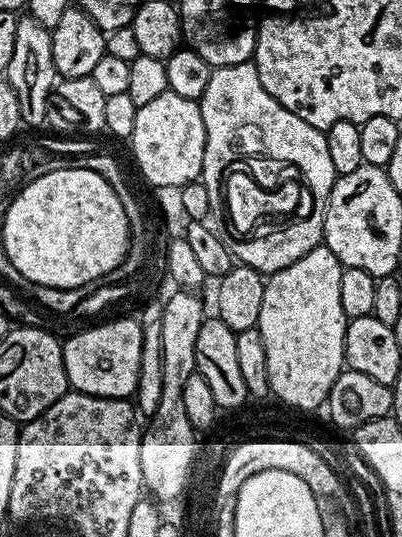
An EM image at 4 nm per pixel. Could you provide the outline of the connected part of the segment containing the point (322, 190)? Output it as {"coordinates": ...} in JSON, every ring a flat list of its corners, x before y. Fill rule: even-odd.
{"coordinates":[[252,62,213,68,210,82,206,82,206,90,198,103,202,122,206,126,206,146,200,180,207,186,207,193,210,194,210,202,213,205,219,201,216,186,220,168,247,157,250,148,260,148,290,158,293,167,298,169,314,198,312,219,297,224,296,228,288,228,288,231,281,231,279,235,243,239,240,242,223,232,220,234,222,246,226,246,226,250,230,250,230,254,239,263,258,270,261,274,286,270,286,266,294,266,294,262,310,254,310,250,321,247,324,239,324,211,328,205,328,195,337,178,334,162,330,158,330,149,326,147,324,132,310,126,310,122,302,122,298,114,290,114,290,110,286,110,278,101,270,98,270,94,266,94,258,78,256,65]]}

